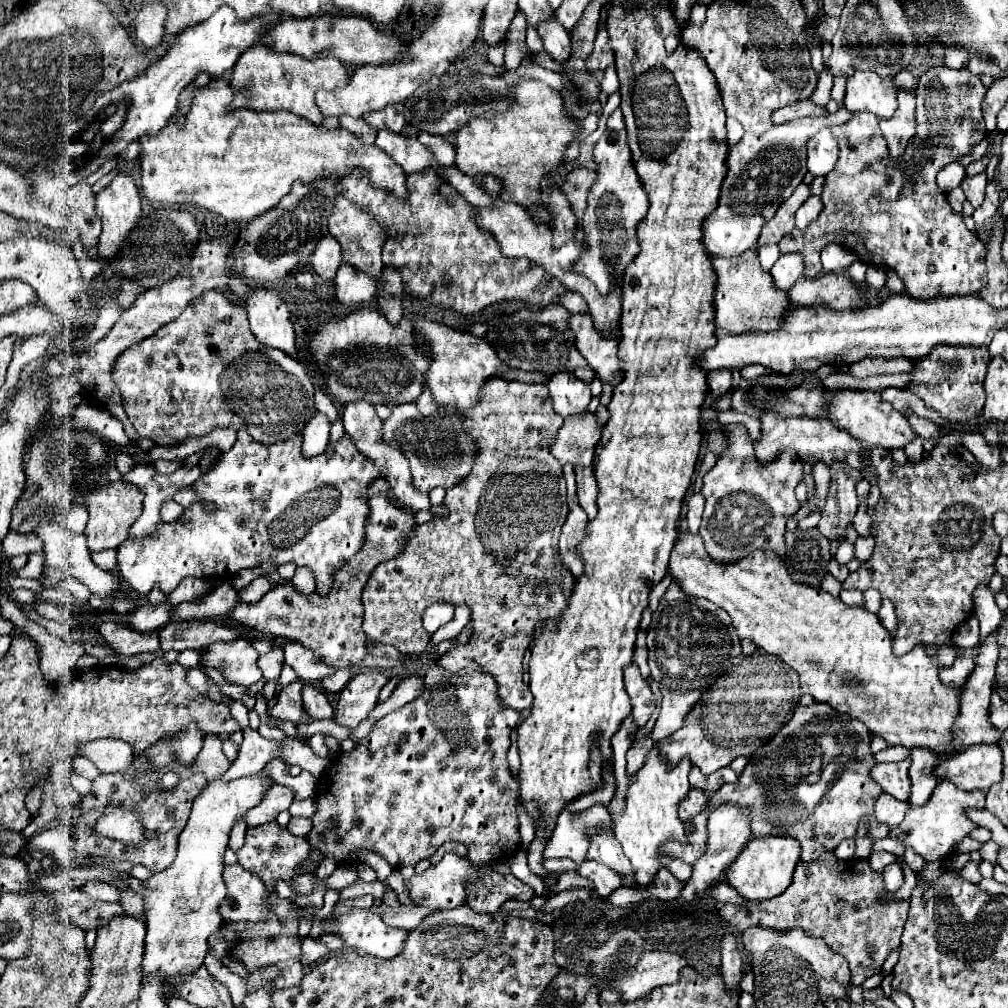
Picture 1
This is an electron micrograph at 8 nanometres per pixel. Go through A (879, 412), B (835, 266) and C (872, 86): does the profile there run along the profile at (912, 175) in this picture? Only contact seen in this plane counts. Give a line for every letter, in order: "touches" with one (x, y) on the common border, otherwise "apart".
A: apart
B: touches (834, 243)
C: touches (867, 112)

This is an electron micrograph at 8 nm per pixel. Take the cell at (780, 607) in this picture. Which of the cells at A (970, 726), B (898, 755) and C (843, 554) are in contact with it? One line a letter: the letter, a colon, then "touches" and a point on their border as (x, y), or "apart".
A: touches (958, 716)
B: touches (902, 746)
C: apart

